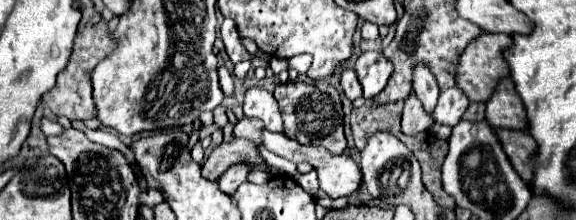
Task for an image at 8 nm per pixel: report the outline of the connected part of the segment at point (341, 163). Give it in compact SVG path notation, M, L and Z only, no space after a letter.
M262 129L262 143L268 151L292 161L294 165L306 161L310 163L316 171L318 171L318 181L320 181L320 189L332 197L332 199L338 199L338 197L350 197L358 187L360 187L360 181L362 181L362 171L358 167L358 163L350 157L350 155L332 155L328 153L324 147L314 147L314 145L300 145L296 143L296 139L288 139L284 137L282 133L270 133L268 129Z

